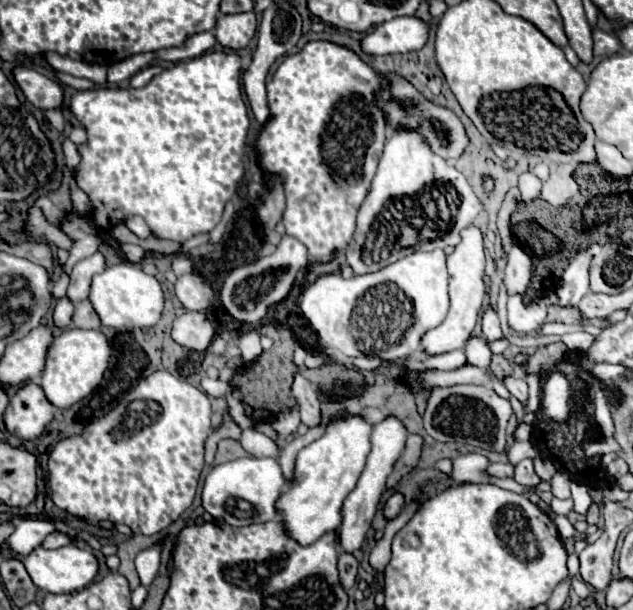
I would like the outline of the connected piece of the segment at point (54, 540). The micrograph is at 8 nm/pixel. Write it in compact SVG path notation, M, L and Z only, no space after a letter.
M52 532L50 536L46 536L46 540L42 542L44 548L62 548L62 546L68 546L72 544L72 534L70 532Z

